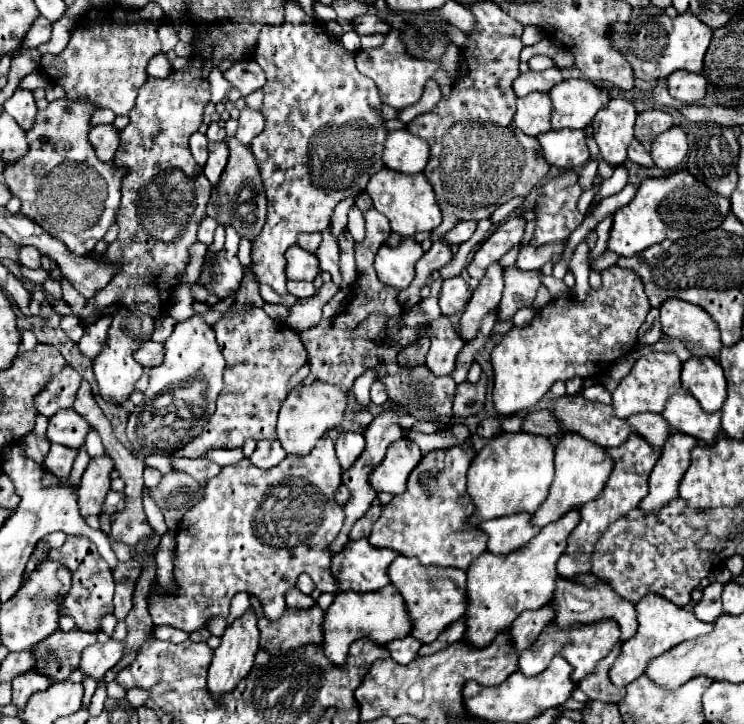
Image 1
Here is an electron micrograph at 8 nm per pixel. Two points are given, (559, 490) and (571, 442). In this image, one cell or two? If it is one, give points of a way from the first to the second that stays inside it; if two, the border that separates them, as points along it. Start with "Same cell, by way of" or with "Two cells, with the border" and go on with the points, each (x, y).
Same cell, by way of (574, 466)

